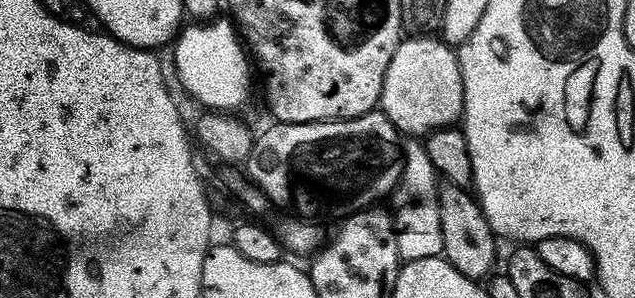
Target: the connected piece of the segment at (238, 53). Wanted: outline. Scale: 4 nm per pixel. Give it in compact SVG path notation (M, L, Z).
M222 19L190 22L177 33L172 44L174 68L187 94L199 100L203 109L233 113L250 96L252 60L237 27L229 19Z

